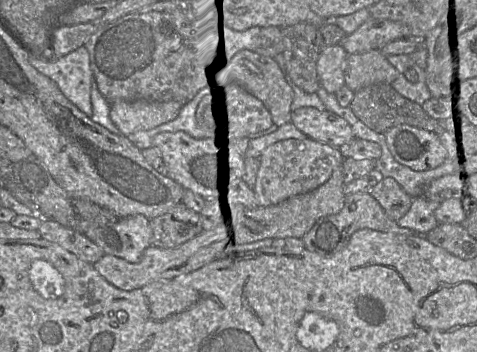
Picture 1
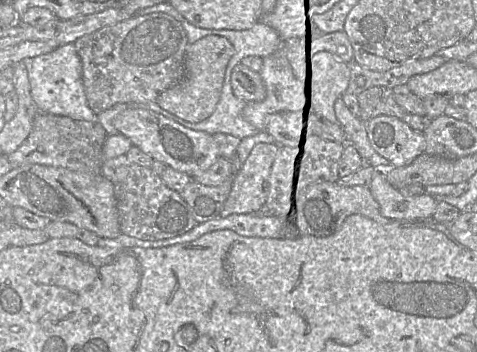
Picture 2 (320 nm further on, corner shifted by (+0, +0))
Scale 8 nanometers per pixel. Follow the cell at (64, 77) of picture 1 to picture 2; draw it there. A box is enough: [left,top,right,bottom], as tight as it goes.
[22,43,96,121]

